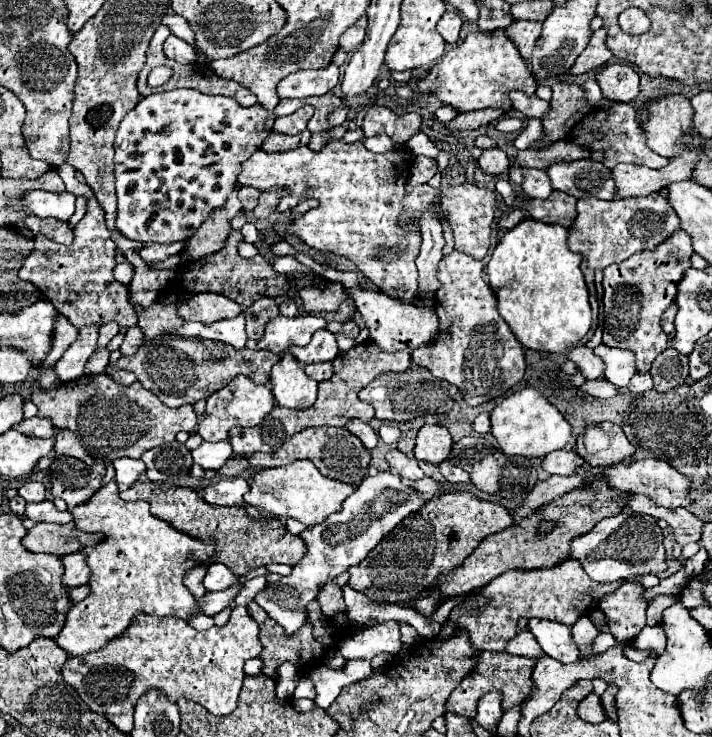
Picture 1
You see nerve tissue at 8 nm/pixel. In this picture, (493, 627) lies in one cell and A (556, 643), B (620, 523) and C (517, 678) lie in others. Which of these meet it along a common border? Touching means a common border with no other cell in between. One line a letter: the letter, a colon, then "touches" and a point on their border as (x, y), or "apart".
A: touches (551, 620)
B: touches (590, 577)
C: touches (493, 651)

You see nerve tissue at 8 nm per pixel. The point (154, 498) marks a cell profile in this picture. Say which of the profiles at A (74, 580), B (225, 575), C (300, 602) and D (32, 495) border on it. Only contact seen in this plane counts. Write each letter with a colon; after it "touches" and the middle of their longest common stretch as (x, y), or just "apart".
A: apart
B: touches (226, 567)
C: touches (304, 552)
D: apart

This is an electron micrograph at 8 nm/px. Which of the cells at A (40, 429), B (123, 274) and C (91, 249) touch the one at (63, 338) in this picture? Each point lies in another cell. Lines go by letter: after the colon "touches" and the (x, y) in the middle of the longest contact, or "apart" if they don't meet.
A: apart
B: apart
C: touches (67, 320)

